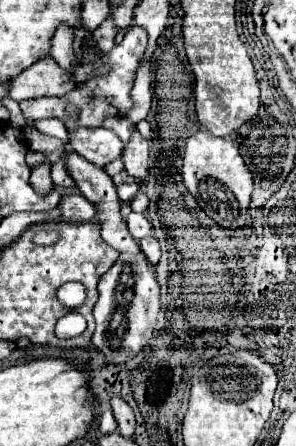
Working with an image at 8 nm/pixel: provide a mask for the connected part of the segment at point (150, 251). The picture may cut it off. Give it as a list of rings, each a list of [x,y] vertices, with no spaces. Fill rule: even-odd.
[[[144,237],[144,239],[140,239],[140,247],[142,247],[144,255],[148,257],[148,261],[150,261],[152,265],[156,265],[158,259],[160,259],[160,243],[158,243],[158,239],[154,239],[154,237]]]

